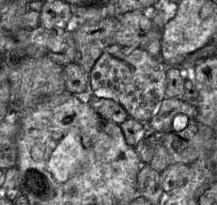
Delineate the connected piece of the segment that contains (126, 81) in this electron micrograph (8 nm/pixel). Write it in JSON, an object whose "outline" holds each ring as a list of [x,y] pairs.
{"outline":[[[111,44],[89,73],[89,89],[92,93],[98,89],[108,89],[115,94],[116,102],[123,106],[129,117],[146,125],[166,97],[166,68],[160,58],[152,57],[143,48]]]}

